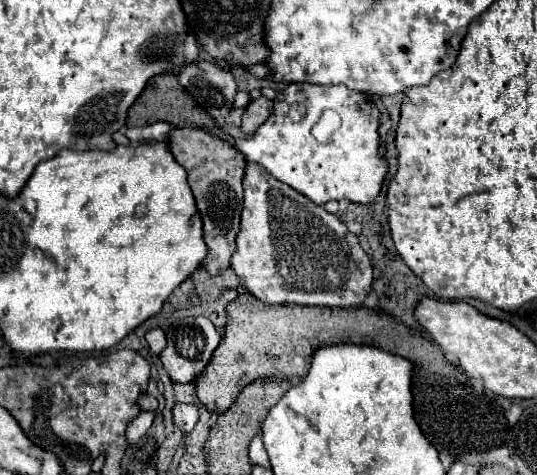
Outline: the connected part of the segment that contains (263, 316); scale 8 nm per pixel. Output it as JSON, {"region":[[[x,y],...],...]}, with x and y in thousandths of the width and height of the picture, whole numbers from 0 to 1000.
{"region":[[[449,617],[438,634],[430,634],[430,638],[423,638],[423,646],[419,646],[419,667],[423,667],[423,680],[419,680],[419,701],[415,701],[415,718],[408,722],[408,731],[400,735],[400,743],[397,743],[397,752],[393,752],[393,760],[389,760],[389,768],[382,773],[382,781],[367,794],[367,802],[363,802],[363,836],[371,840],[371,848],[389,865],[389,869],[397,869],[397,874],[412,874],[412,869],[419,869],[434,848],[438,848],[438,840],[441,840],[441,832],[449,827],[449,819],[453,815],[460,815],[467,802],[475,802],[475,798],[493,798],[493,794],[523,794],[523,798],[538,798],[538,794],[564,794],[568,789],[568,777],[572,777],[572,764],[575,764],[575,752],[583,747],[583,739],[587,735],[594,735],[594,731],[605,731],[605,726],[624,726],[624,722],[676,722],[676,726],[691,726],[691,731],[706,731],[706,735],[717,735],[717,739],[724,739],[724,743],[736,743],[736,747],[747,747],[747,752],[754,752],[754,756],[762,756],[769,768],[773,768],[773,781],[769,781],[769,794],[773,794],[773,802],[769,802],[769,861],[773,861],[773,886],[777,886],[777,895],[784,899],[784,907],[791,912],[791,920],[810,937],[810,945],[814,949],[821,949],[821,954],[836,954],[840,962],[858,962],[858,958],[866,958],[866,954],[877,954],[877,949],[914,949],[914,945],[922,945],[922,941],[933,941],[933,937],[940,937],[940,928],[944,928],[944,920],[948,920],[948,895],[944,895],[944,878],[940,878],[940,869],[948,865],[948,857],[952,857],[952,844],[948,840],[940,840],[940,836],[926,836],[922,827],[911,827],[892,802],[885,802],[881,798],[881,806],[873,802],[873,794],[855,777],[855,773],[844,773],[832,756],[829,756],[829,747],[821,743],[821,735],[810,726],[810,722],[803,722],[799,714],[791,714],[784,701],[769,701],[758,684],[750,684],[747,676],[739,676],[739,672],[732,672],[728,663],[721,663],[717,655],[709,655],[709,651],[683,651],[683,646],[657,646],[657,651],[631,651],[631,646],[561,646],[561,642],[493,642],[490,634],[482,634],[479,625],[471,625],[467,617]]]}

